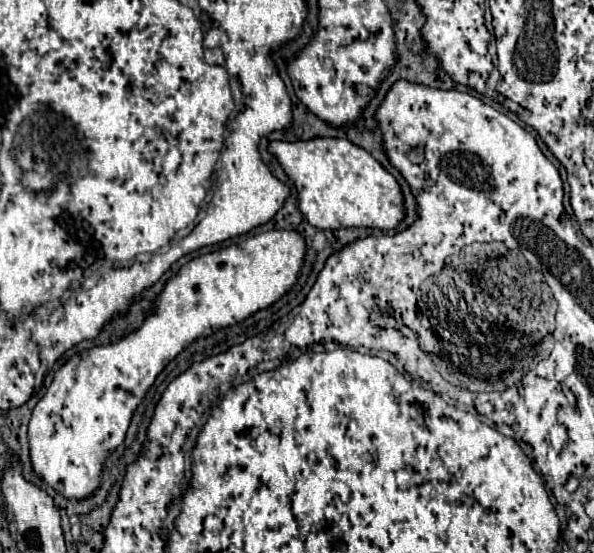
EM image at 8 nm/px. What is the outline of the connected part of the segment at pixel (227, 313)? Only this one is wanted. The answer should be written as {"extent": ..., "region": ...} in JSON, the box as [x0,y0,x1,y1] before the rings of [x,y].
{"extent":[29,230,305,500],"region":[[[269,230],[249,236],[227,248],[197,256],[181,266],[181,270],[167,280],[165,288],[153,302],[153,312],[131,334],[107,346],[95,346],[73,354],[57,372],[45,396],[33,408],[29,422],[29,446],[33,470],[59,494],[69,500],[87,498],[101,480],[101,470],[107,454],[125,440],[131,416],[141,404],[145,392],[155,382],[155,376],[173,360],[185,346],[199,336],[209,336],[223,324],[237,324],[261,308],[269,308],[287,290],[291,290],[301,274],[305,256],[305,242],[295,230]]]}

